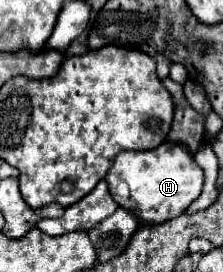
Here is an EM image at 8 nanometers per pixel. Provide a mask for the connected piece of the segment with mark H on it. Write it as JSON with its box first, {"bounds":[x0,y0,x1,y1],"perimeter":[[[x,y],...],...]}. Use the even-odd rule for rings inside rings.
{"bounds":[105,142,203,224],"perimeter":[[[163,142],[155,150],[121,152],[105,176],[111,198],[125,210],[131,210],[141,224],[161,224],[183,214],[203,190],[203,170],[189,150]]]}

